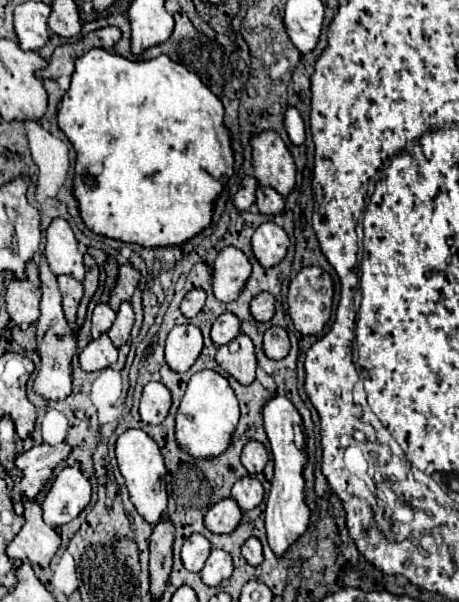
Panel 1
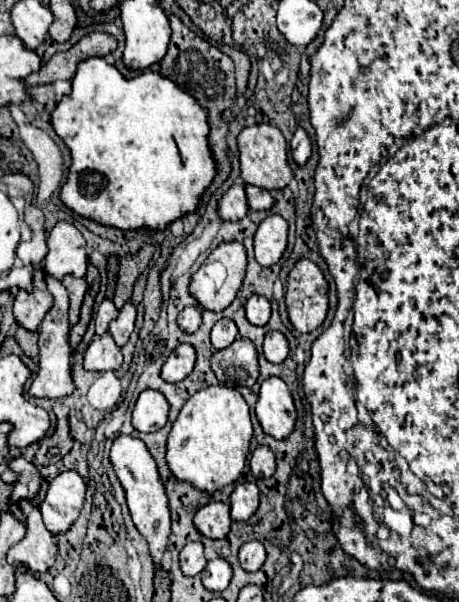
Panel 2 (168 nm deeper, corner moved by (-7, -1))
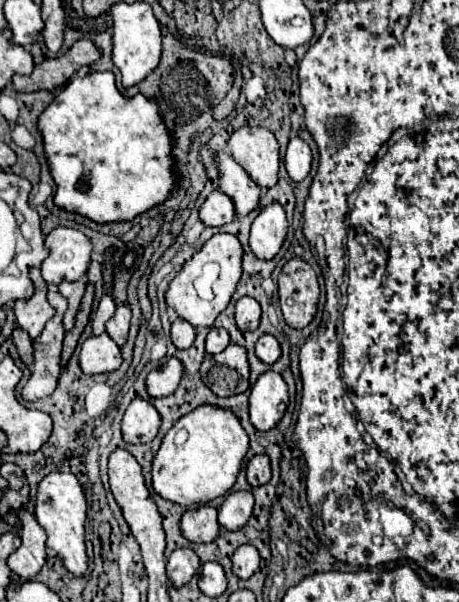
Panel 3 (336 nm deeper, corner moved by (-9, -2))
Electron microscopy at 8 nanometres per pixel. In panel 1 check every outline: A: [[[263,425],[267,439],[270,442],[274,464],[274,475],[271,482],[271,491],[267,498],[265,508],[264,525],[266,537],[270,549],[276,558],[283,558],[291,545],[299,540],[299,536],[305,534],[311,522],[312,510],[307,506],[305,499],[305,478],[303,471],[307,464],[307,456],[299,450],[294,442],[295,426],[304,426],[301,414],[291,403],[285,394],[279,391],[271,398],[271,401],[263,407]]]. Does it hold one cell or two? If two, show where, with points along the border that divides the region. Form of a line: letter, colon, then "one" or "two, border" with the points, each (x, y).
A: one

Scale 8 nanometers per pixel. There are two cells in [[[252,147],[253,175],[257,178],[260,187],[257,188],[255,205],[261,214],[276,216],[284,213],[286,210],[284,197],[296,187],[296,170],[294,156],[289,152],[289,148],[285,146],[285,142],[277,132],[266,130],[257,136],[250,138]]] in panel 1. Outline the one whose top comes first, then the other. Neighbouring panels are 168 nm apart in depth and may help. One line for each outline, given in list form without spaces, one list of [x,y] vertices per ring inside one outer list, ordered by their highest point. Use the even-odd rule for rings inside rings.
[[[266,130],[250,138],[253,175],[260,186],[271,187],[286,197],[296,187],[294,156],[277,132]]]
[[[258,187],[256,198],[255,208],[259,209],[261,214],[276,216],[286,210],[284,196],[281,196],[279,192],[274,191],[271,187]]]

